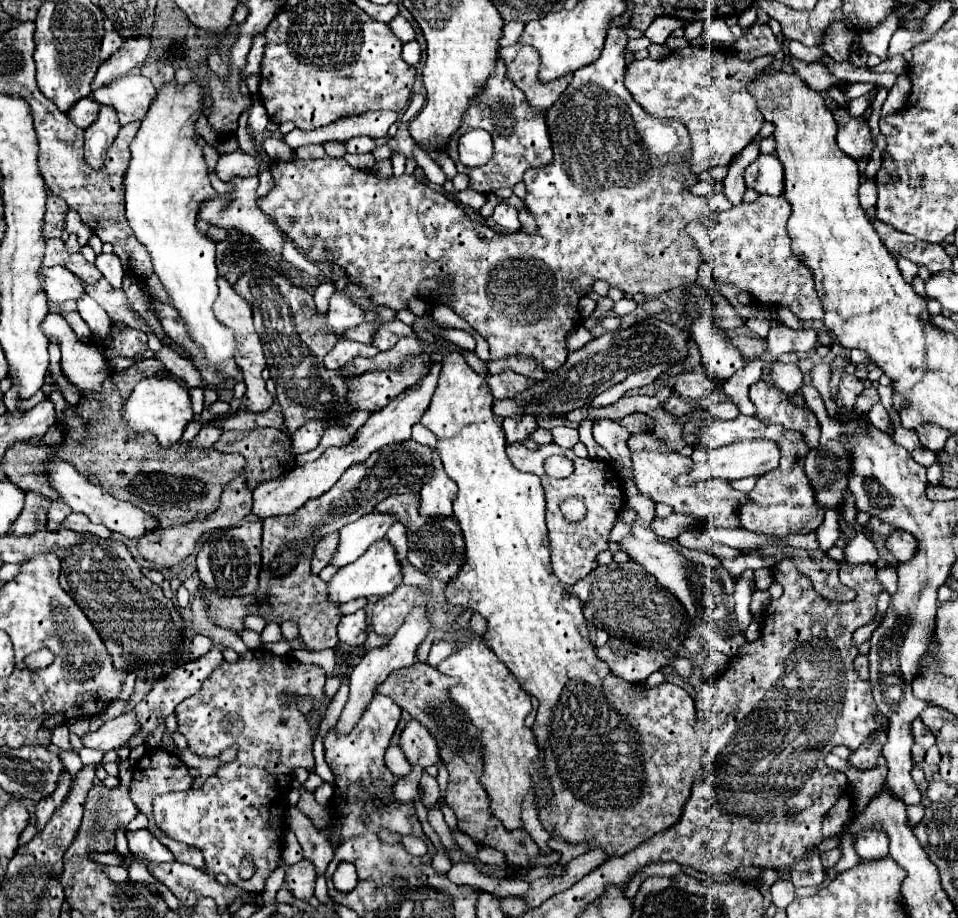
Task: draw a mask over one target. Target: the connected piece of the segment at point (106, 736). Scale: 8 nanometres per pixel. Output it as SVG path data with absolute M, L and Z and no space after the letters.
M127 712L127 714L121 714L119 718L105 722L97 731L81 736L81 742L87 748L107 752L119 746L119 742L133 736L137 730L139 726L135 724L135 718L131 716L131 712Z

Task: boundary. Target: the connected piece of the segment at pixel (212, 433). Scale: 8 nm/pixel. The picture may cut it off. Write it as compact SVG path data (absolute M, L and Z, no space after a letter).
M203 426L199 430L199 434L189 442L193 448L211 448L217 438L221 436L221 428L215 428L215 426Z

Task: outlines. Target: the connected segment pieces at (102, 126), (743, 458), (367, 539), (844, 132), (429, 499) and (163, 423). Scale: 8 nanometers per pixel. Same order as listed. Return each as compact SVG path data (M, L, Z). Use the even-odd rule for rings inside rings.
M101 104L95 122L85 130L85 158L93 168L101 168L105 152L119 132L115 108Z
M741 440L717 450L709 452L709 460L703 464L695 464L689 472L675 478L675 486L693 486L703 480L711 478L723 478L723 480L737 480L737 478L749 478L749 476L763 476L769 470L777 468L779 464L779 448L777 444L771 444L769 440Z
M373 512L373 514L361 516L351 524L345 524L339 530L339 544L335 554L331 556L331 566L341 568L361 558L373 542L385 538L393 522L397 522L393 516Z
M847 108L835 110L833 116L839 124L839 132L837 132L839 148L855 160L869 158L875 148L869 124L863 118L853 118Z
M433 448L433 476L429 484L421 488L421 506L419 512L423 516L451 516L453 514L453 500L455 500L455 482L443 472L439 452Z
M167 376L165 380L143 378L141 382L137 382L131 396L123 402L121 416L135 434L149 432L157 438L161 448L169 448L171 444L175 444L181 438L181 432L193 420L193 410L191 410L191 400L189 400L187 388L179 386L173 376Z

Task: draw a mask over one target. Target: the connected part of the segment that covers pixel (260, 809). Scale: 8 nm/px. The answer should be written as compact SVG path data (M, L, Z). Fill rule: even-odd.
M248 650L235 663L223 661L203 682L201 690L189 696L175 710L179 732L187 738L189 750L197 756L219 756L223 750L237 746L243 756L229 764L223 764L215 776L211 776L203 788L170 792L158 795L153 800L153 820L157 828L171 840L197 846L205 856L205 872L209 876L225 874L231 884L245 888L249 892L263 892L267 876L281 864L281 846L285 842L283 812L287 808L287 794L291 788L293 770L305 766L313 770L313 732L311 732L311 712L299 712L299 702L309 698L313 710L325 710L325 672L313 664L301 664L295 656L275 656L267 650ZM249 856L255 874L251 880L239 876L243 858Z

